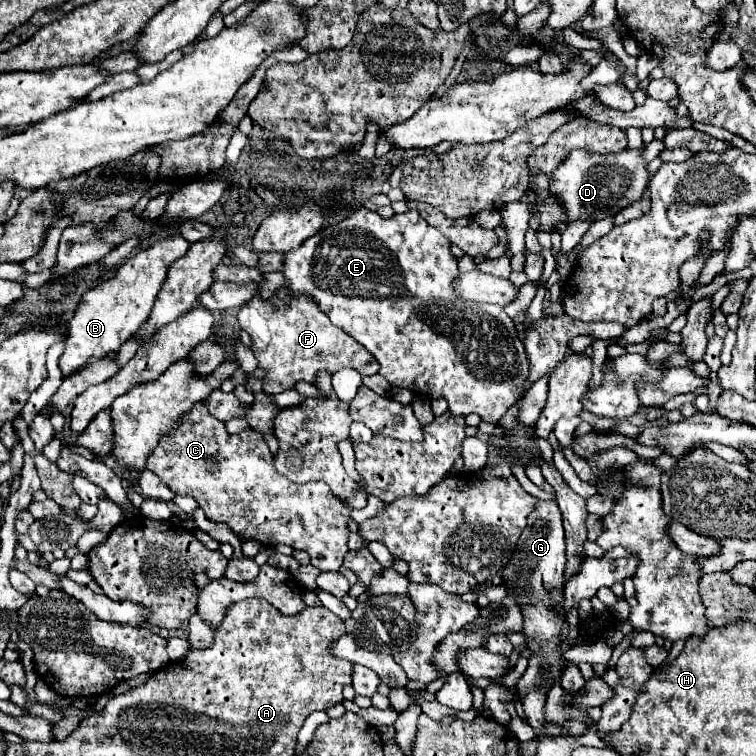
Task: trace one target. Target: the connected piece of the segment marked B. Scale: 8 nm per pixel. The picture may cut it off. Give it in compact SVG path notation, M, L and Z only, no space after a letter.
M169 235L155 245L141 249L133 259L127 259L123 265L119 265L111 279L101 281L83 295L73 319L69 321L65 353L59 359L59 367L65 377L85 365L89 357L103 357L109 351L117 351L135 333L135 329L147 321L153 301L167 277L167 269L173 261L187 253L189 245L191 243L183 235Z

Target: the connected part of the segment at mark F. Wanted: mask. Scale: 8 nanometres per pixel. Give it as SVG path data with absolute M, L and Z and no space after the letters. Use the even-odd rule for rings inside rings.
M277 289L269 301L261 301L261 297L253 297L239 311L241 329L247 331L253 339L253 353L259 363L267 371L263 379L265 393L281 393L293 389L295 381L315 383L315 373L319 369L329 369L331 373L351 367L361 375L375 375L379 371L379 363L363 345L347 337L347 333L339 331L331 325L329 317L315 309L315 303L309 297L291 297L287 289Z

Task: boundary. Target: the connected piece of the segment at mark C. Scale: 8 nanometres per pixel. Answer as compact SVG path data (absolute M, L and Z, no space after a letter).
M205 399L197 401L181 419L179 427L165 433L147 457L149 471L159 475L175 495L195 497L211 521L227 523L241 539L255 539L265 545L285 543L307 551L317 569L339 571L349 551L347 521L351 515L327 483L295 485L279 475L263 435L229 435L225 423L207 413Z

